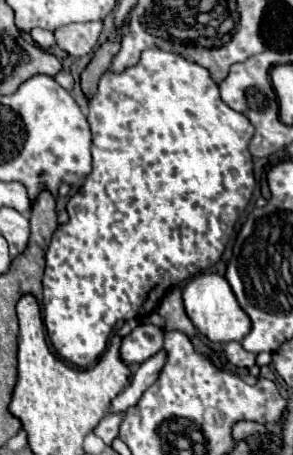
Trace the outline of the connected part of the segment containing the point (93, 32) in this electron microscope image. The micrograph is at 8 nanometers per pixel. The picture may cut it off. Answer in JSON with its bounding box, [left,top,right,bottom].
[56,21,104,57]

